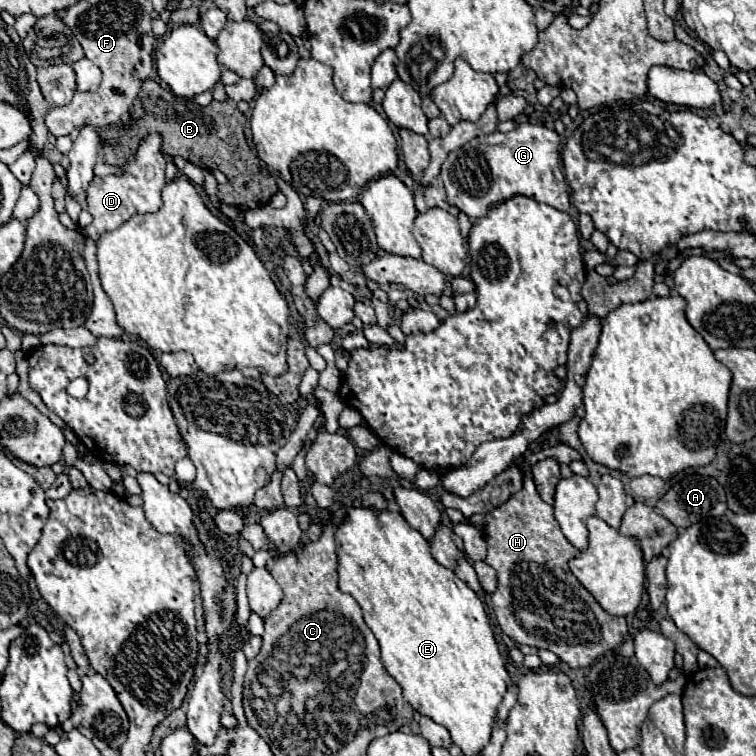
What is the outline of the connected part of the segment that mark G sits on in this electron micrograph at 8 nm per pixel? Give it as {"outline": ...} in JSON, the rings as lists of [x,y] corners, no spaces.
{"outline":[[[530,121],[520,123],[510,133],[494,131],[468,141],[448,155],[440,175],[446,187],[448,203],[474,221],[484,217],[494,205],[504,203],[514,195],[532,197],[558,211],[568,211],[570,207],[568,185],[560,165],[560,137],[556,131]]]}

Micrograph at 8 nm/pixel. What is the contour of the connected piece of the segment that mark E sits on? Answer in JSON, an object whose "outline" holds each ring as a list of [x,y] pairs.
{"outline":[[[372,505],[350,507],[346,519],[336,525],[336,545],[338,587],[362,607],[364,621],[380,643],[382,663],[404,689],[404,699],[420,715],[444,725],[464,755],[480,753],[490,741],[496,709],[510,681],[484,603],[452,569],[442,567],[430,555],[428,541],[398,511],[374,509]]]}

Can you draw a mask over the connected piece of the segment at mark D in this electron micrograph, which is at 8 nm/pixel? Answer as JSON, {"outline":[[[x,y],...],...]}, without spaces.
{"outline":[[[152,133],[140,141],[132,159],[122,165],[122,175],[94,177],[86,191],[88,193],[86,205],[90,215],[94,217],[94,221],[86,227],[86,235],[96,241],[98,235],[120,227],[124,221],[132,219],[134,215],[156,213],[162,207],[160,191],[166,183],[164,169],[166,169],[166,159],[162,155],[162,137],[158,133]]]}

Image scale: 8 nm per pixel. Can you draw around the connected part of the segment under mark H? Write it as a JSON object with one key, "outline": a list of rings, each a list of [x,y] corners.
{"outline":[[[526,479],[524,489],[506,503],[506,507],[498,507],[490,517],[484,519],[482,525],[484,539],[488,543],[486,563],[496,569],[498,587],[492,593],[492,607],[502,631],[518,645],[528,645],[534,649],[548,649],[556,653],[570,667],[590,667],[598,657],[618,647],[628,633],[624,617],[608,615],[596,599],[570,575],[566,563],[576,555],[574,545],[564,537],[560,525],[554,517],[554,507],[544,503],[532,483]]]}

